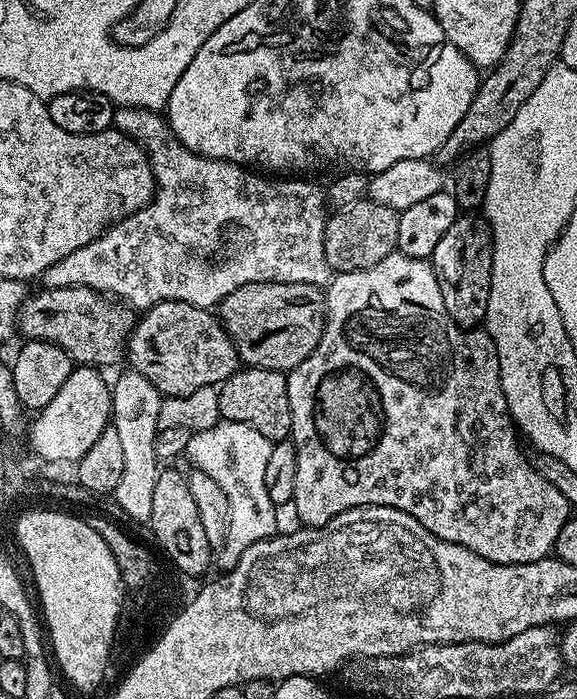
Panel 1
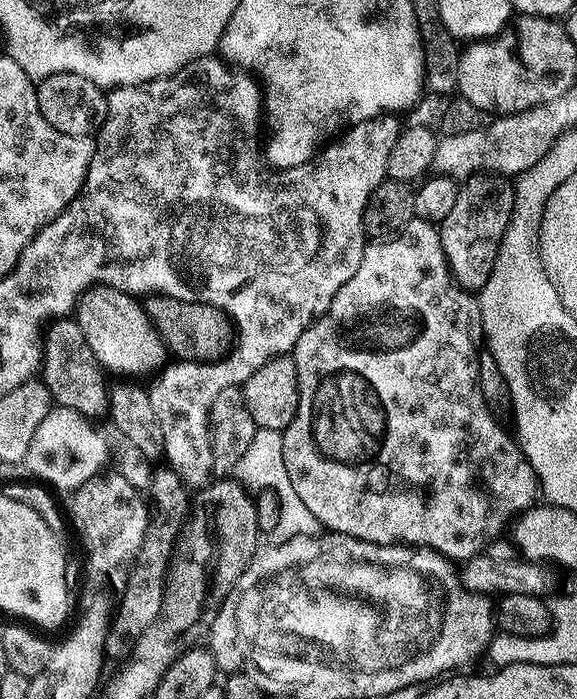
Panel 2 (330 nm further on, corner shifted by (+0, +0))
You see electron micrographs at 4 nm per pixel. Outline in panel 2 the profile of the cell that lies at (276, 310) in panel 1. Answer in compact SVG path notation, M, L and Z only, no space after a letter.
M152 294L143 301L144 313L152 319L157 334L164 339L164 347L169 353L172 352L177 361L180 362L215 362L223 360L229 355L230 349L234 344L234 325L227 314L213 304L203 304L202 302L190 302L182 298L173 296L162 296Z

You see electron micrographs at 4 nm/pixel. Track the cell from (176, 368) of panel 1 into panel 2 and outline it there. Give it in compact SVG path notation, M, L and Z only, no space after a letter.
M90 287L76 301L74 319L90 350L94 350L98 362L109 373L125 372L128 375L125 377L140 378L136 376L143 372L155 373L165 367L164 339L157 334L152 319L144 313L143 303L135 295L119 292L117 288Z

